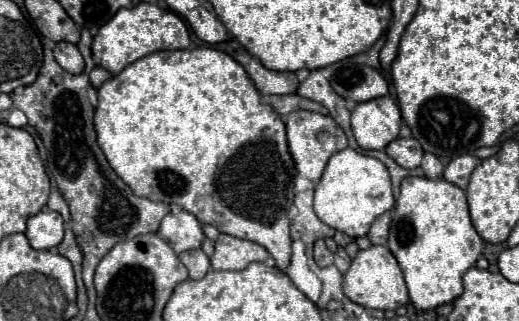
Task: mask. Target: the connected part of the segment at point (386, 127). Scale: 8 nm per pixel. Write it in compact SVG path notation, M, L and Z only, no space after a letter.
M391 96L357 104L351 112L351 128L363 150L383 150L399 136L401 112Z

